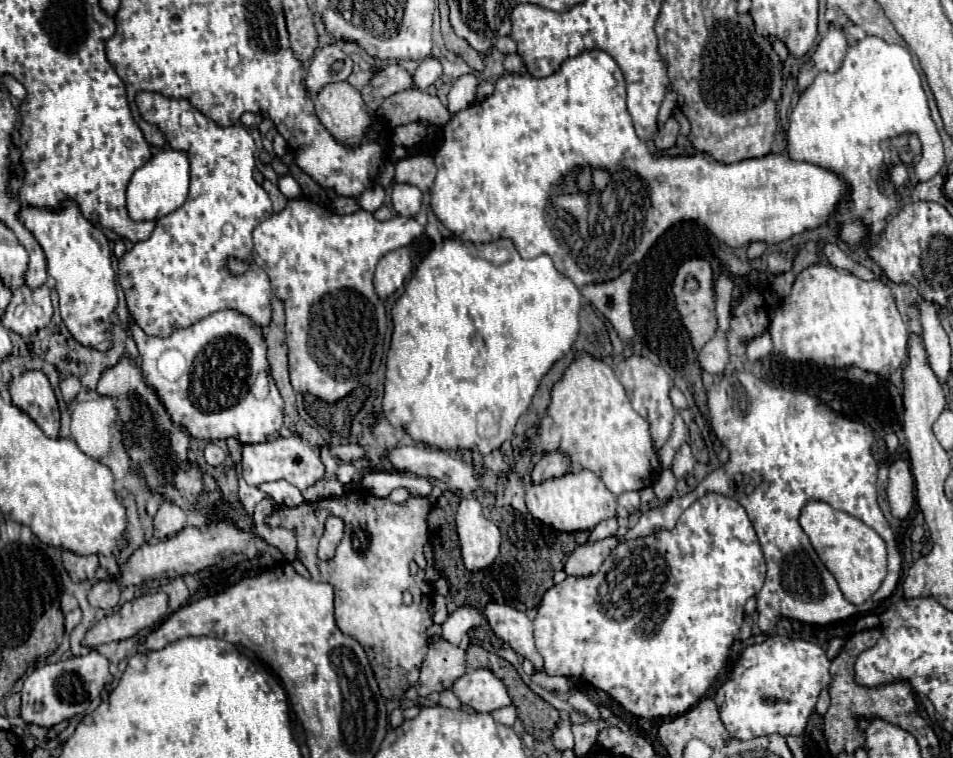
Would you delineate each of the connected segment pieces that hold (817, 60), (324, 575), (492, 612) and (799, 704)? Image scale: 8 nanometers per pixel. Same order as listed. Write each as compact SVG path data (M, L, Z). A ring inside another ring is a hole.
M829 25L827 35L821 39L815 55L811 57L811 61L815 63L817 71L837 71L845 59L847 53L847 37L845 31L837 25Z
M351 491L341 497L321 499L317 503L303 503L297 507L279 507L269 517L265 517L267 527L285 527L297 537L297 559L307 567L311 577L319 583L329 583L335 589L335 621L337 627L357 639L371 663L375 673L375 681L379 691L387 699L399 699L411 685L419 679L419 667L427 655L427 629L433 625L431 621L431 585L425 581L423 573L411 575L409 563L417 561L425 565L423 545L429 541L427 537L427 517L431 511L431 503L427 497L409 497L405 503L391 503L387 497L371 497L365 491ZM327 515L337 515L345 521L345 537L335 549L335 557L329 561L321 561L317 557L317 543L323 533L323 525ZM409 589L413 593L413 603L405 605L401 601L403 591Z
M489 603L485 609L485 617L499 639L507 641L513 647L513 651L529 659L535 665L535 669L541 671L543 657L535 649L533 623L523 611L511 609L509 605Z
M773 635L741 653L741 659L721 683L713 699L731 739L755 739L773 733L787 737L805 731L821 689L827 689L829 685L829 659L819 645Z

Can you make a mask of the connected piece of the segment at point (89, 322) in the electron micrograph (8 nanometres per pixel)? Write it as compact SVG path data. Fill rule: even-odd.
M65 201L59 213L25 207L19 213L19 219L45 251L47 273L57 283L55 289L59 293L61 319L69 333L85 347L107 351L113 343L111 313L117 309L117 285L107 237L79 213L73 201Z

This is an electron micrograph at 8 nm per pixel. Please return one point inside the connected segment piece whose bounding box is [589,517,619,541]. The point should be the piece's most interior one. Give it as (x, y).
(606, 528)

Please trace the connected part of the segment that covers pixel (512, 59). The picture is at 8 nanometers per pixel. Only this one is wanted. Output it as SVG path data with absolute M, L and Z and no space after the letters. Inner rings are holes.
M507 55L507 57L505 57L505 69L507 69L509 73L519 73L519 75L525 75L525 73L527 73L525 61L523 61L519 55Z

